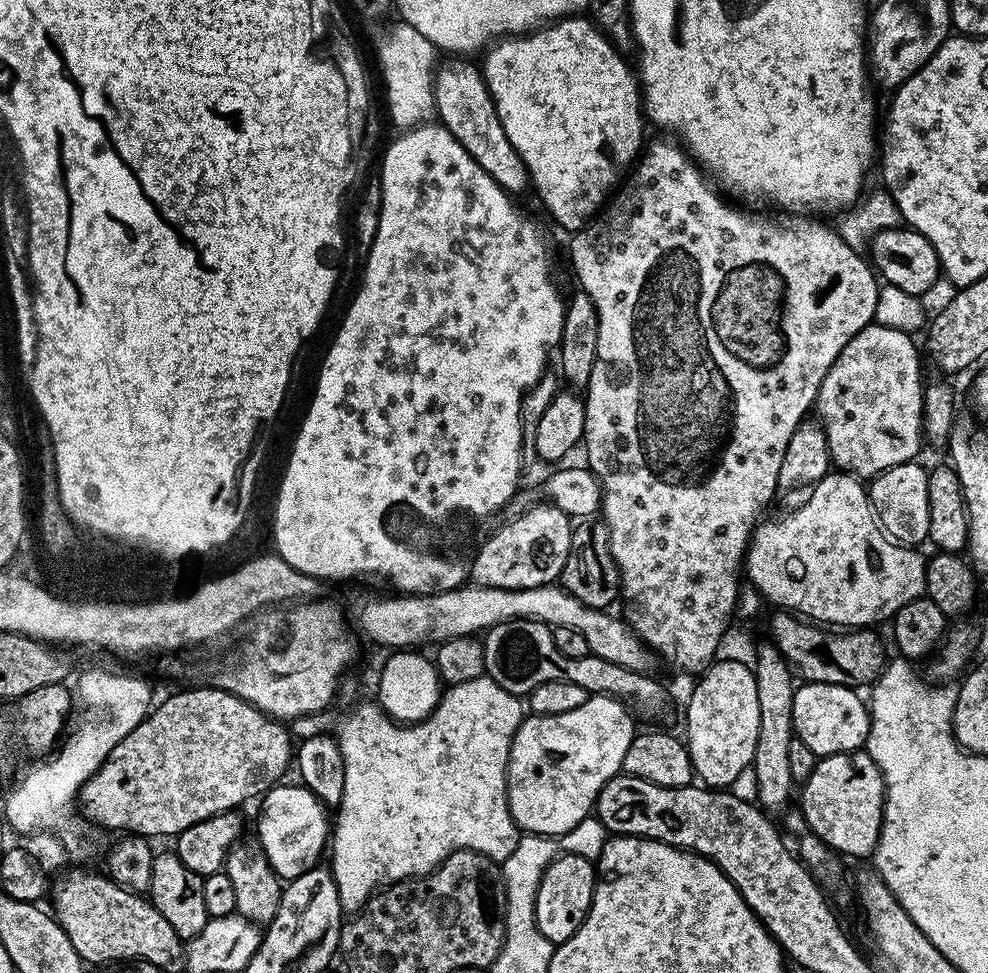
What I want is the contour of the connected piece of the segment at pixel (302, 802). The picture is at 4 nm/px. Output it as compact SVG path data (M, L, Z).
M281 782L274 788L269 788L264 793L260 804L260 821L256 828L258 839L270 866L274 869L281 881L287 882L306 874L306 870L317 867L321 863L320 855L325 855L326 849L330 844L330 816L327 816L326 805L314 795L309 788L304 787L299 782Z

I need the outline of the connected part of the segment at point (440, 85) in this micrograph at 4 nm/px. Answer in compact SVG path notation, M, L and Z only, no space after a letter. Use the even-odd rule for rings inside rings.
M448 58L441 63L434 73L432 93L436 103L434 112L439 123L443 124L458 142L462 142L462 150L494 178L509 194L529 191L530 181L528 167L522 162L518 150L506 138L506 130L502 130L502 122L498 118L498 110L492 101L490 90L484 81L484 73L479 67L467 64L464 58Z

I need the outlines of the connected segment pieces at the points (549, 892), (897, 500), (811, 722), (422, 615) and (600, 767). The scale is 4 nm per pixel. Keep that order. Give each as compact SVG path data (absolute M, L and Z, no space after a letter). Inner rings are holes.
M566 852L550 862L538 886L534 918L538 922L538 930L542 930L542 934L546 934L554 946L565 944L576 933L578 926L582 926L592 905L597 883L598 868L591 860Z
M920 462L899 464L885 472L871 477L867 485L868 503L880 522L881 528L897 544L920 546L928 540L930 526L930 490L928 489L929 469ZM872 484L872 485L871 485Z
M804 682L797 687L792 707L792 731L795 739L806 742L815 756L833 756L843 752L855 752L868 743L870 708L860 701L859 691L845 684Z
M469 583L467 586L461 586L450 590L449 592L433 592L430 596L410 596L407 594L391 594L392 596L386 596L382 600L378 597L372 596L369 600L360 600L352 608L351 619L354 621L354 628L361 632L368 640L373 640L376 644L385 644L388 650L412 650L417 646L416 644L424 644L427 640L436 640L435 642L443 642L446 640L453 640L459 636L476 636L477 634L483 633L485 630L498 626L502 622L507 620L537 620L543 624L549 625L552 628L557 628L558 626L566 626L570 630L575 630L577 634L582 634L582 638L586 638L586 646L588 647L589 653L591 655L597 656L598 658L606 658L606 662L614 662L618 666L626 666L626 670L634 670L635 672L642 672L645 674L651 673L653 671L652 667L658 664L658 657L655 652L652 651L648 645L642 643L638 638L638 634L634 629L628 624L627 620L621 618L619 615L611 616L613 613L611 611L602 608L591 608L586 606L582 602L578 602L578 598L574 598L574 594L570 594L564 587L559 583L554 584L543 584L542 586L534 586L533 588L523 588L522 590L502 590L501 588L483 588L480 584Z
M595 694L589 695L578 710L566 710L566 714L525 715L514 734L508 759L508 809L517 829L537 836L561 836L566 830L574 830L595 809L602 786L621 775L626 750L638 732L635 726L632 713L622 701Z

